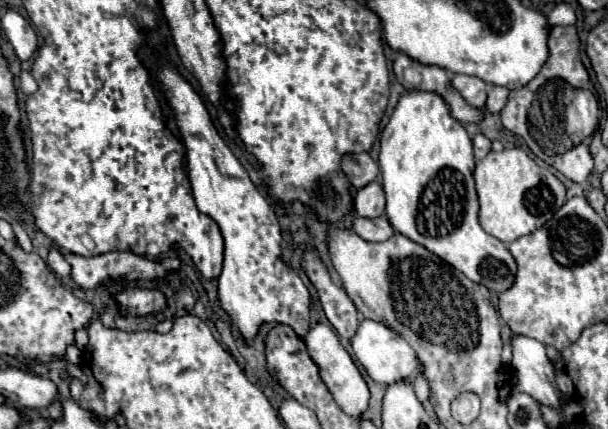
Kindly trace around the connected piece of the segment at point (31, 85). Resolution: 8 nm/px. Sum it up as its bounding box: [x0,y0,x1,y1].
[20,71,38,95]

